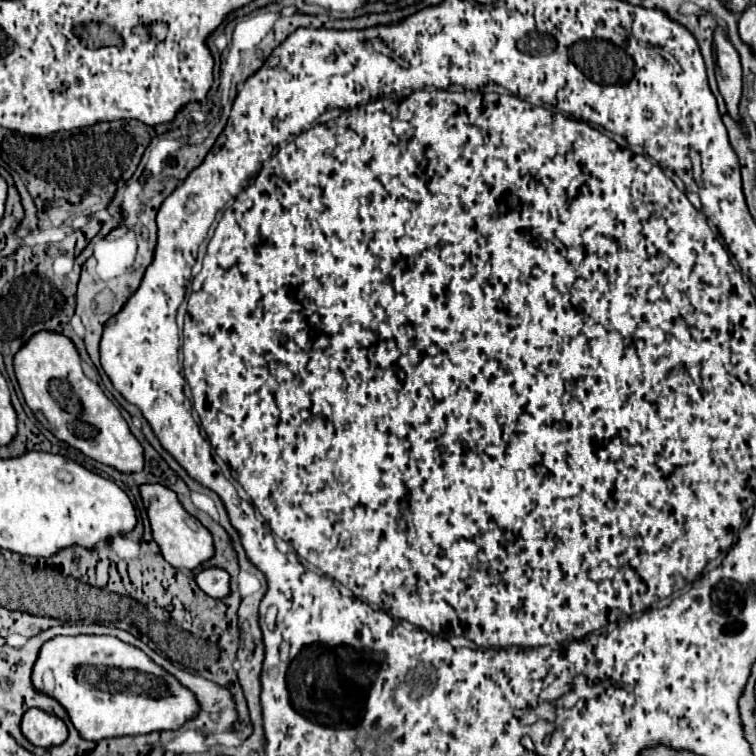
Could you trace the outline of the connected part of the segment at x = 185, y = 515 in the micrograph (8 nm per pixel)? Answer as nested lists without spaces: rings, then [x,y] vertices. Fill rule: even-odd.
[[[143,484],[139,490],[141,490],[143,504],[147,508],[147,514],[149,514],[153,538],[159,544],[163,558],[171,566],[197,570],[197,568],[201,568],[203,562],[207,562],[215,556],[215,546],[213,546],[211,532],[181,506],[181,502],[177,500],[177,494],[173,490],[165,488],[165,486],[159,486],[159,484]]]

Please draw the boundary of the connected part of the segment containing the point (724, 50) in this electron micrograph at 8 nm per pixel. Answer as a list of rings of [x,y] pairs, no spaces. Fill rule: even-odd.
[[[719,26],[715,32],[715,54],[717,54],[717,84],[719,92],[725,98],[729,116],[735,122],[741,122],[739,102],[741,102],[741,62],[739,54],[727,40],[723,28]]]

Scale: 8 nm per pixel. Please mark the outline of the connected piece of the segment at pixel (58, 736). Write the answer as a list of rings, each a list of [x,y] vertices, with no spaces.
[[[31,708],[25,712],[21,730],[23,730],[23,736],[33,746],[41,746],[41,748],[59,746],[69,736],[69,730],[61,718],[57,718],[51,712],[39,710],[39,708]]]

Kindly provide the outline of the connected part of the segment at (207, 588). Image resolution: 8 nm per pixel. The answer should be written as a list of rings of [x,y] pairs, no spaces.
[[[221,568],[201,570],[197,574],[197,584],[205,594],[209,594],[211,598],[217,598],[217,600],[223,600],[231,594],[231,586],[229,586],[231,576]]]

